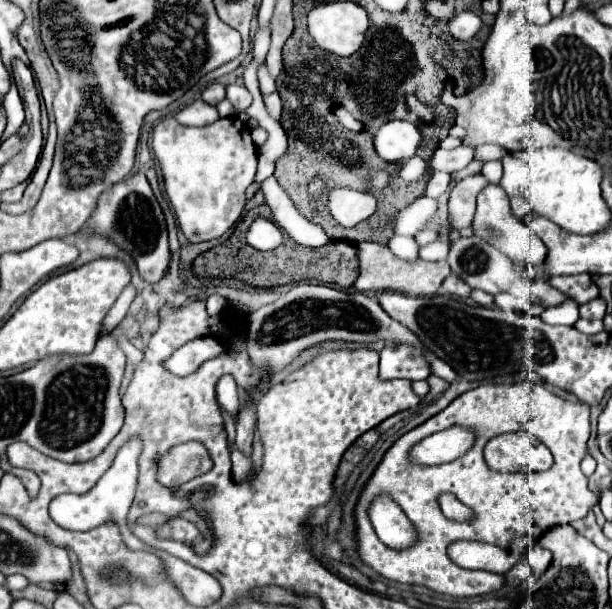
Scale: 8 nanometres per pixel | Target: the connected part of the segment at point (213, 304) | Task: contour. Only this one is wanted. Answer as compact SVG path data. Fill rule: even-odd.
M211 294L211 296L207 298L207 312L209 312L211 316L215 316L215 314L219 314L219 312L225 308L225 304L227 304L227 300L225 300L223 296Z

